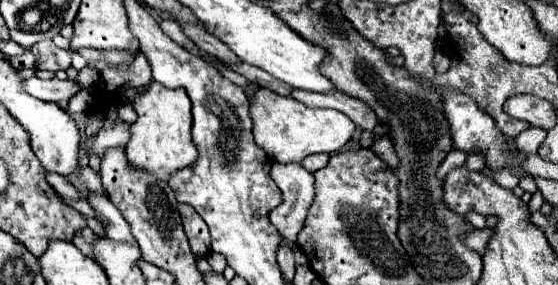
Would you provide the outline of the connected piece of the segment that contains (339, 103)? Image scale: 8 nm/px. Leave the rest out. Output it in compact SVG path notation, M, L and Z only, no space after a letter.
M293 90L293 98L303 102L305 106L313 108L335 108L343 114L347 114L361 130L373 132L375 126L379 124L377 114L359 98L347 96L343 92L335 94L317 94L317 92L305 92L305 90Z

